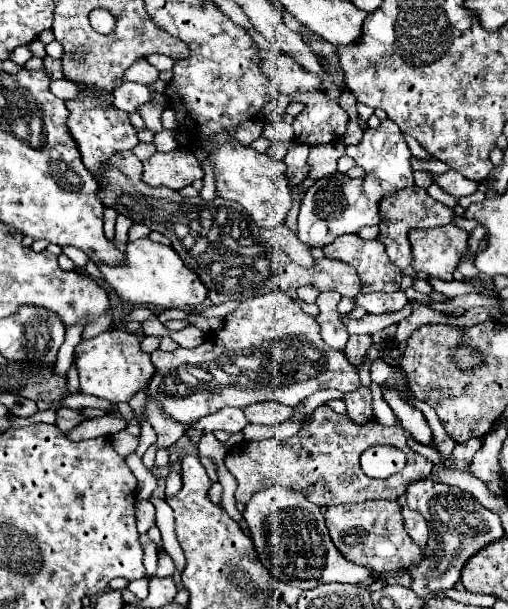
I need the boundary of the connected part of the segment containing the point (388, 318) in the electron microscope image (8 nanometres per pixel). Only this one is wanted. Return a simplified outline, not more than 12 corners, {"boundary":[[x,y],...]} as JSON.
{"boundary":[[407,303],[401,311],[365,315],[363,319],[341,321],[347,331],[373,335],[385,325],[399,323],[411,315]]}

